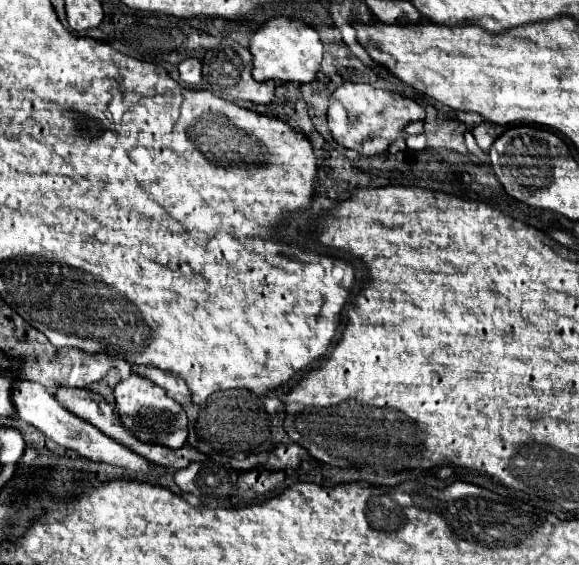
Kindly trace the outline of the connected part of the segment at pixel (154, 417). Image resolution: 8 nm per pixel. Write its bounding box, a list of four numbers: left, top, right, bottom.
[114,375,188,449]

